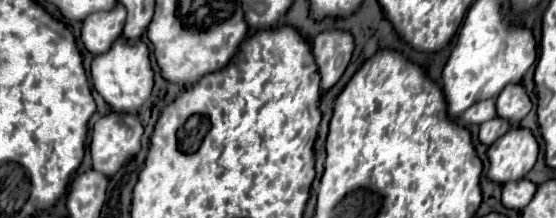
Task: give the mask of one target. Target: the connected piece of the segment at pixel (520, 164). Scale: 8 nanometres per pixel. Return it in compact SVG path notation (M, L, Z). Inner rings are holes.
M511 128L507 136L501 136L487 152L489 156L489 180L497 184L523 180L537 162L539 144L527 128Z

